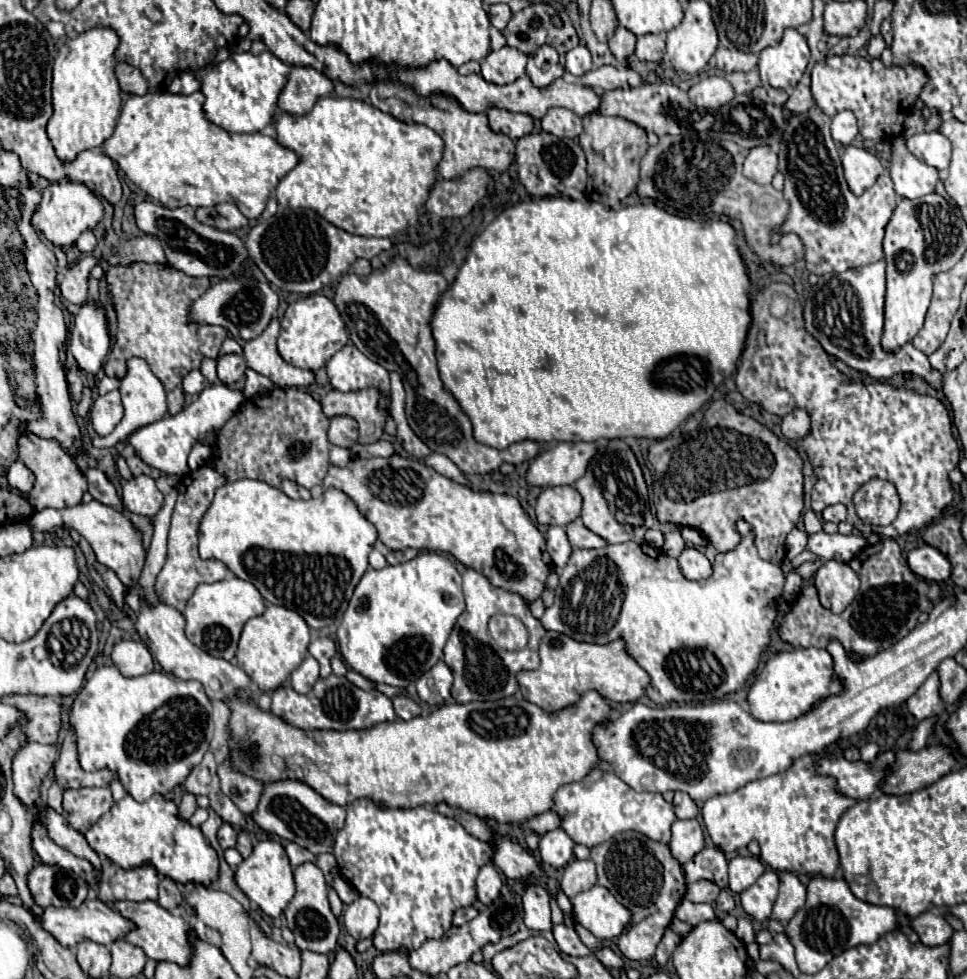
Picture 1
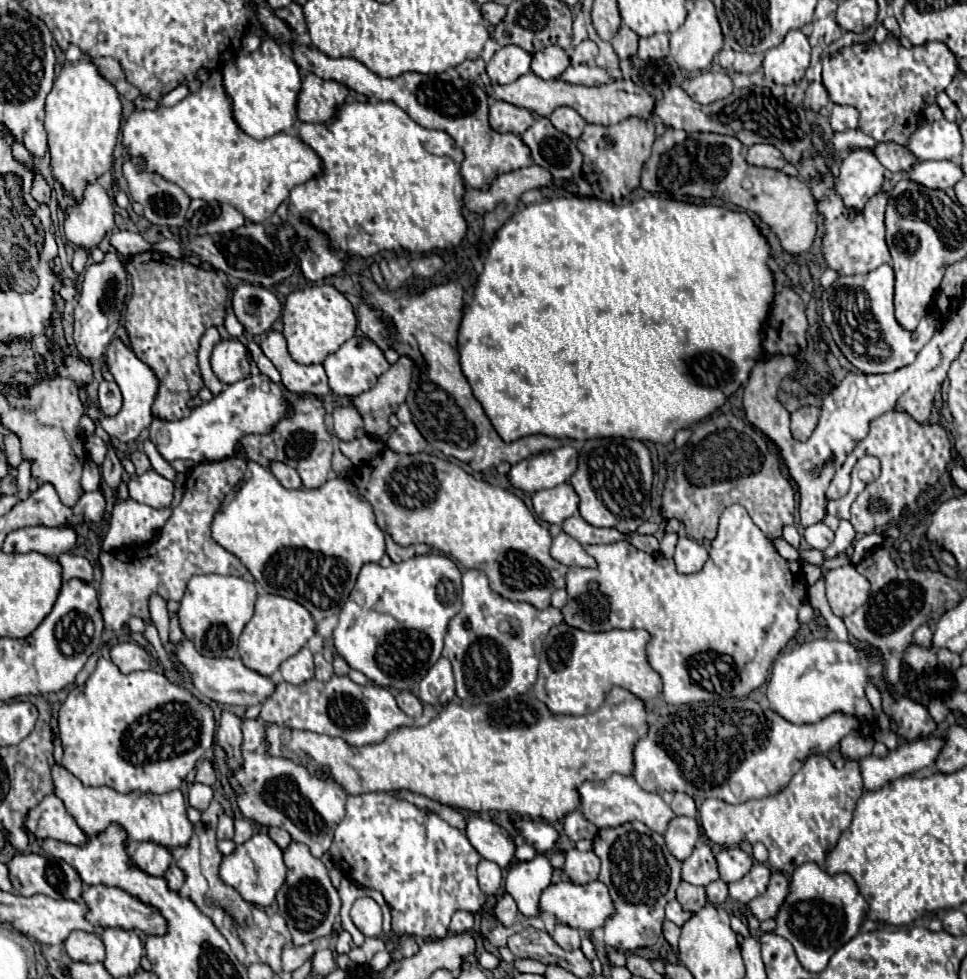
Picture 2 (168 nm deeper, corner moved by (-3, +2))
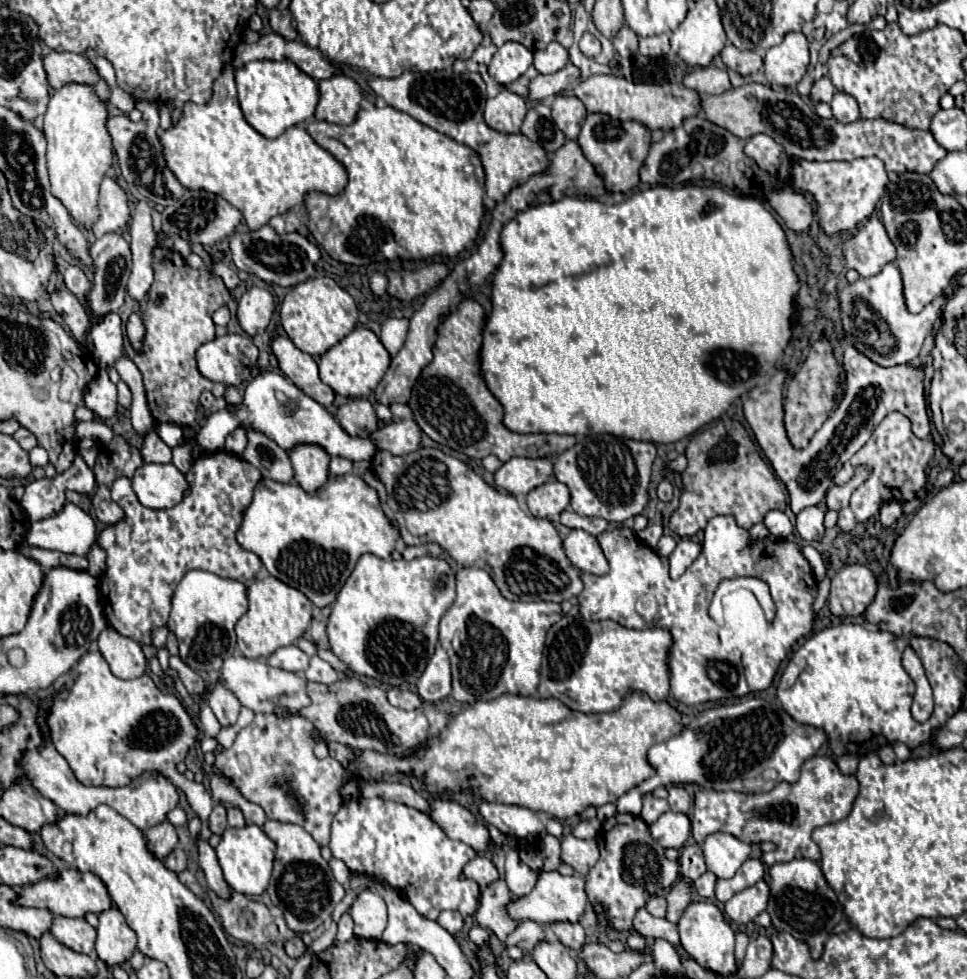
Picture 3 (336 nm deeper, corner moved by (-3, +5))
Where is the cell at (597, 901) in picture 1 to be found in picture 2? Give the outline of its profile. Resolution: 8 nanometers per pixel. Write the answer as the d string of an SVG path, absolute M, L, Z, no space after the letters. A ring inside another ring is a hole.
M562 880L558 884L550 884L542 896L540 896L540 912L552 914L558 924L566 924L572 928L580 928L586 932L592 932L594 928L600 928L606 920L606 916L614 914L614 906L610 900L610 894L606 886L598 880L588 884L574 884L570 880Z

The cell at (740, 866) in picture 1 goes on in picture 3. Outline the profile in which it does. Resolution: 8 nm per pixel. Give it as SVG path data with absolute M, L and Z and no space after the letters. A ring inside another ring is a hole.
M714 833L702 845L708 871L718 879L734 877L742 863L750 857L750 845L728 833Z

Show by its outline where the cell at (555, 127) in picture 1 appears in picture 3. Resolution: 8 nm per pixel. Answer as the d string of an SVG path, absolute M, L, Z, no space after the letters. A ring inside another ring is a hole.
M558 95L552 101L552 117L554 123L566 133L566 137L574 141L580 133L582 121L586 119L586 107L576 97Z

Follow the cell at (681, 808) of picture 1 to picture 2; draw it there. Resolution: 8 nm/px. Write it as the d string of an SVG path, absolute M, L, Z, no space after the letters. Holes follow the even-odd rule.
M674 794L674 800L672 800L670 806L672 806L674 814L696 816L696 804L694 804L694 800L688 794Z

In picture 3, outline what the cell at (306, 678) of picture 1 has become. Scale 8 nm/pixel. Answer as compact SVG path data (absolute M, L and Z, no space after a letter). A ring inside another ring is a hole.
M288 645L288 647L280 647L278 651L274 651L268 657L268 663L272 667L280 667L290 673L304 673L308 669L308 655L300 647Z

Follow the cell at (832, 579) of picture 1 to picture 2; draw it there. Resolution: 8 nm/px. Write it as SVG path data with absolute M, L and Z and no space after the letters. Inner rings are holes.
M852 564L828 570L824 580L832 612L840 618L850 616L868 600L870 582Z

